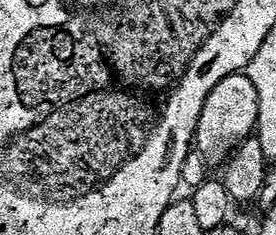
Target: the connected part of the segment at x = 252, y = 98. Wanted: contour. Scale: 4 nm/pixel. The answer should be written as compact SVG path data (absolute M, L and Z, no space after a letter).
M246 73L231 74L217 84L217 87L206 98L201 120L195 130L194 145L210 167L224 165L234 154L236 147L244 139L252 137L256 131L259 114L259 94L257 88Z

